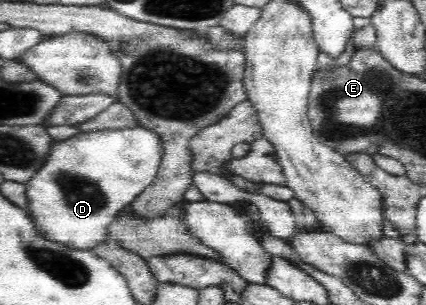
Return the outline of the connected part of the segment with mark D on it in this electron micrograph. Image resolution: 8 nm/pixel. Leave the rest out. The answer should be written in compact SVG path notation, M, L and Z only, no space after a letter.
M141 125L84 132L75 138L59 141L53 146L45 166L25 185L25 212L33 222L33 231L37 237L69 249L93 251L104 246L111 241L110 234L123 213L155 180L164 154L164 138L161 134Z

